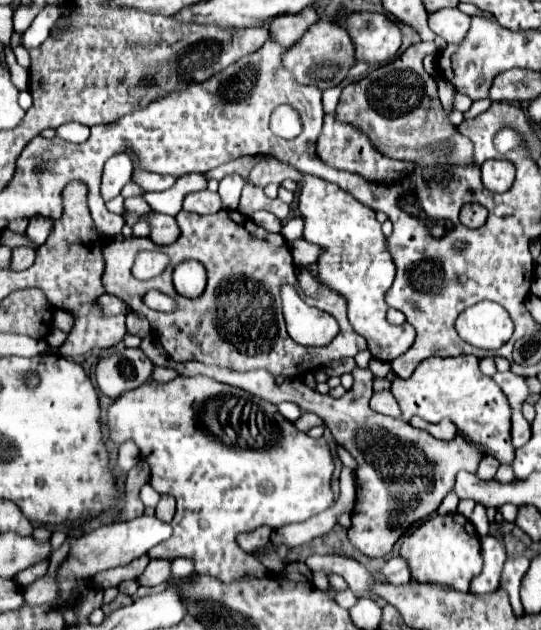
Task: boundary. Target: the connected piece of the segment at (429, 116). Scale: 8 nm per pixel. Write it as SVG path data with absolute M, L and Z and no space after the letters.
M412 45L392 63L370 71L360 81L348 83L340 95L336 119L358 127L378 151L392 159L412 161L420 167L436 163L466 167L474 163L474 147L462 133L444 129L444 109L438 99L438 85L422 67L422 51L430 51L430 47L436 45Z

